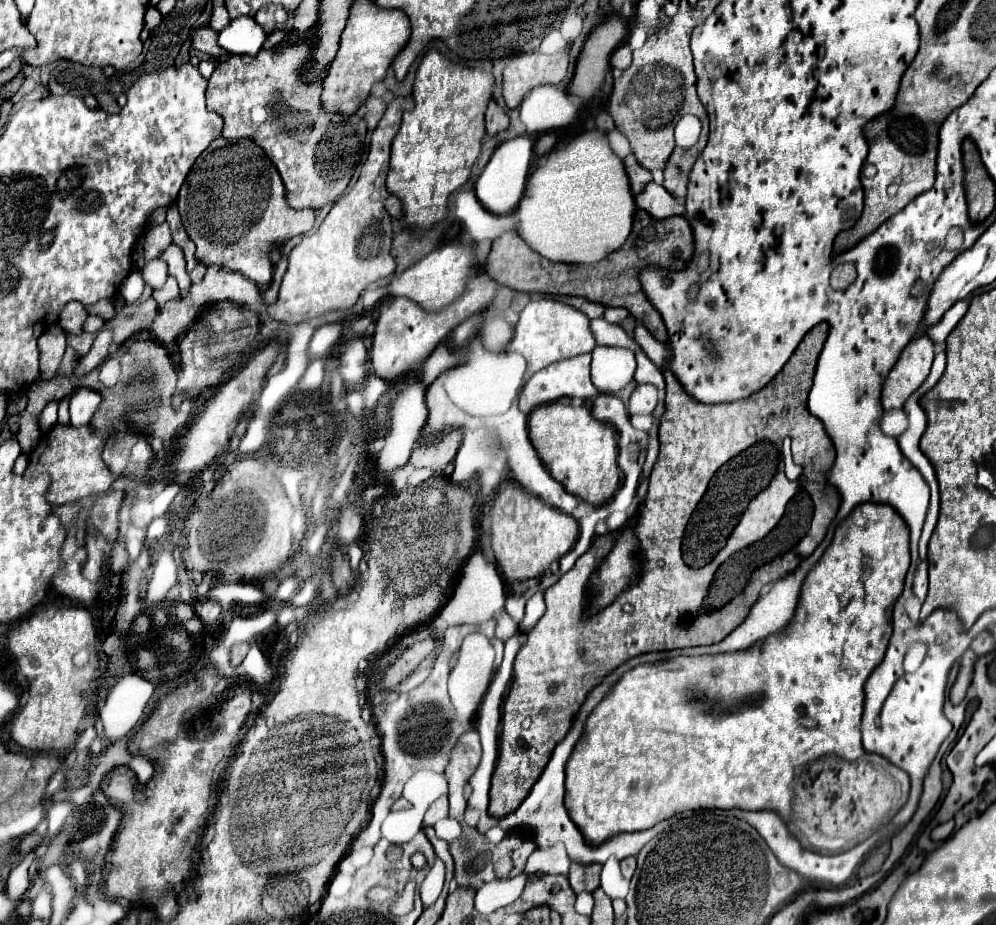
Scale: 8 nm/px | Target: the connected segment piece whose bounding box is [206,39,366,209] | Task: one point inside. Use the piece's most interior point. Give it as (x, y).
(261, 97)

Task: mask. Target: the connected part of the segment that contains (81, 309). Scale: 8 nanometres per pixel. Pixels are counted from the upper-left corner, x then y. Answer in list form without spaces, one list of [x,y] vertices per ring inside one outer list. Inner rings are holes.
[[[72,301],[72,303],[68,303],[66,307],[64,307],[64,311],[60,313],[60,327],[66,331],[66,333],[72,333],[72,335],[80,335],[84,329],[84,321],[86,321],[86,317],[88,317],[88,311],[86,311],[86,307],[82,305],[82,303],[76,303],[76,301]]]

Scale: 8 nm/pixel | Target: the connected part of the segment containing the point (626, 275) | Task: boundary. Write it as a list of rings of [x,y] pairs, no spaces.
[[[636,211],[634,227],[624,247],[614,251],[606,261],[594,265],[566,265],[554,263],[532,251],[516,231],[506,231],[492,243],[492,251],[486,259],[486,275],[496,283],[512,287],[526,293],[550,293],[550,295],[578,295],[606,307],[624,307],[640,321],[658,341],[668,343],[666,325],[658,309],[646,299],[640,285],[638,273],[646,267],[662,267],[668,271],[686,269],[688,261],[694,255],[694,237],[692,227],[684,217],[670,217],[664,221],[652,219],[646,211]]]

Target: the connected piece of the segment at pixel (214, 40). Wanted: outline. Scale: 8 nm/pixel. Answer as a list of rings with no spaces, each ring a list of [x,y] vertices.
[[[196,29],[192,35],[192,47],[196,47],[198,51],[212,55],[212,57],[224,57],[228,55],[228,51],[224,51],[218,45],[218,31],[214,29]]]

